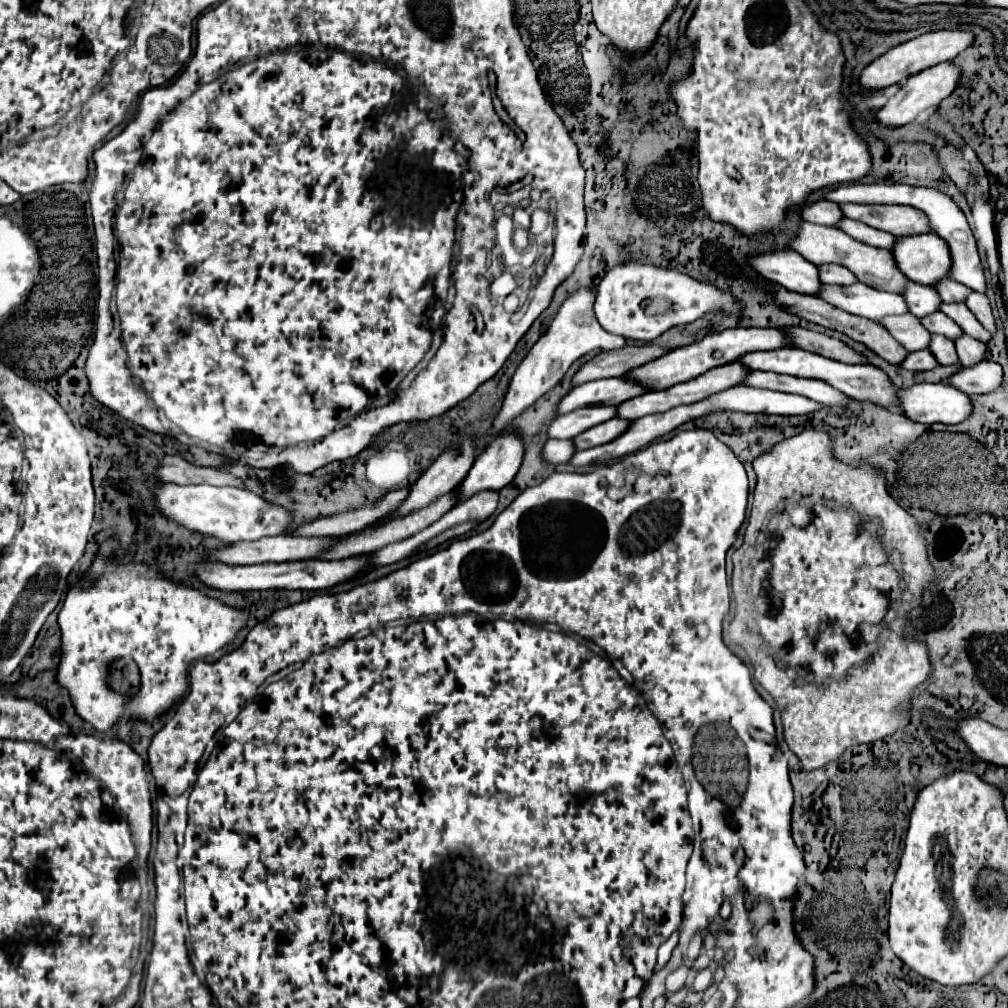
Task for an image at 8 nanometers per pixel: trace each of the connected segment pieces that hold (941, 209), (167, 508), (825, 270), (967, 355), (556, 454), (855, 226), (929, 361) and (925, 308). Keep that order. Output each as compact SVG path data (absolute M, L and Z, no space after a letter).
M853 183L853 185L841 185L835 191L829 191L825 199L835 201L835 203L859 203L859 205L877 205L877 203L885 203L885 205L909 205L909 207L925 211L929 215L933 233L937 233L939 237L943 237L949 243L951 257L953 257L951 279L967 285L969 289L973 289L977 293L985 293L987 291L987 283L985 283L985 275L983 275L983 265L981 265L981 259L979 259L979 253L977 253L977 241L975 241L975 237L973 237L973 233L971 233L971 229L967 225L967 219L965 219L963 211L945 193L941 193L937 189L913 187L913 185L885 185L885 183L861 185L861 183Z
M165 483L155 491L157 507L165 517L177 521L179 525L199 531L203 535L215 535L225 543L237 541L257 541L263 537L285 535L293 515L281 505L273 505L253 491L237 487L213 487L213 485L173 485Z
M821 265L819 267L819 277L827 285L853 285L859 279L853 277L853 273L841 265Z
M961 335L955 341L955 347L957 347L961 367L973 367L973 365L977 365L979 361L985 359L987 345L977 341L977 339L973 339L973 337L969 337L969 335Z
M549 439L545 445L543 445L543 451L541 451L541 457L551 463L551 465L557 465L557 463L567 463L569 457L575 453L573 449L573 441L553 441Z
M853 219L845 221L845 225L841 225L841 229L865 245L881 247L881 249L889 249L889 251L895 247L895 241L897 241L897 237L893 237L891 233L879 231L875 227L869 227L869 225L865 225L861 221L853 221Z
M923 349L923 351L913 351L907 355L907 359L901 363L901 367L909 369L909 371L929 371L929 369L935 369L939 363L937 359L933 357L933 353L929 349Z
M913 281L907 285L905 299L907 299L909 311L913 311L919 319L927 317L931 313L937 313L939 305L941 305L941 297L937 291L933 291L933 287L917 285Z

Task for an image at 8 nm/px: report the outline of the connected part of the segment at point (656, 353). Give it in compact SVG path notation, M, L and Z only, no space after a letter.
M645 345L645 347L621 347L611 351L601 351L593 359L581 365L581 369L573 375L571 385L581 385L587 381L603 379L603 377L621 377L629 369L643 365L645 361L653 361L667 353L669 349L657 347L657 345Z

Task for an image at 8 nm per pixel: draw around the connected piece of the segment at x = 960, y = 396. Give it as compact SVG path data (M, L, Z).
M921 383L899 391L901 411L917 423L961 423L973 413L971 397L945 383Z

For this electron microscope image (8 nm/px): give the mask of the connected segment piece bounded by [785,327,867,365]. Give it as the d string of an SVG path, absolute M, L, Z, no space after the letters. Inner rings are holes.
M785 327L787 333L793 333L793 337L797 337L801 341L801 349L805 351L813 351L817 355L823 355L823 357L829 357L833 361L841 361L841 363L847 363L847 365L857 365L857 363L867 363L867 359L855 349L851 349L849 345L845 345L843 341L839 339L833 339L833 337L827 337L823 333L815 333L815 331L809 331L809 329L801 329L801 327Z

